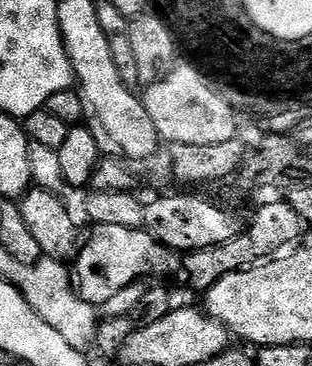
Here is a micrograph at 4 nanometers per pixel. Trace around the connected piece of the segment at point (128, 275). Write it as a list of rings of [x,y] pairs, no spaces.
[[[98,225],[92,231],[94,233],[90,235],[89,242],[80,246],[71,269],[77,293],[92,305],[103,307],[107,299],[123,291],[123,287],[133,281],[141,281],[144,273],[163,272],[165,264],[168,263],[169,257],[171,258],[170,250],[160,245],[144,229]]]

